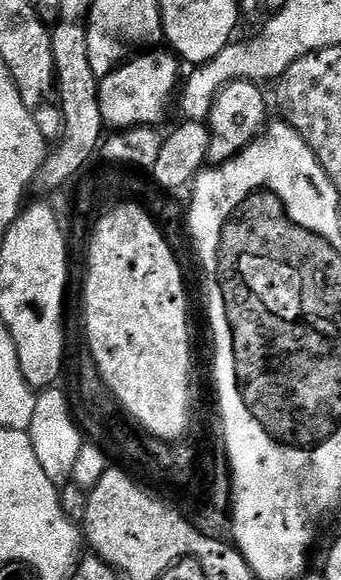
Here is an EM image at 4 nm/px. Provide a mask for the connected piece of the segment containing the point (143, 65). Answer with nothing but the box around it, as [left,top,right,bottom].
[98,50,182,130]

